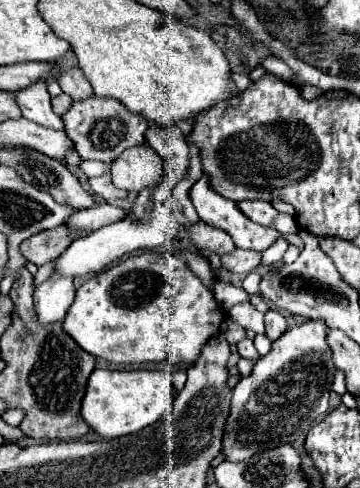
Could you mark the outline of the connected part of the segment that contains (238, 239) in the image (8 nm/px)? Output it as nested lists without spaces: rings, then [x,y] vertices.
[[[202,176],[192,188],[190,188],[190,200],[200,216],[200,220],[208,226],[214,226],[218,230],[224,230],[226,234],[230,234],[232,242],[236,244],[236,248],[244,248],[244,250],[256,250],[256,252],[264,252],[266,248],[270,248],[282,234],[274,228],[266,228],[266,226],[256,226],[254,222],[248,222],[248,218],[244,218],[244,214],[240,214],[240,210],[236,210],[236,202],[226,200],[224,196],[216,194],[210,190],[208,186],[208,176]]]

